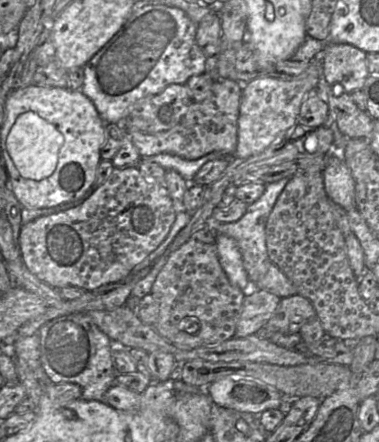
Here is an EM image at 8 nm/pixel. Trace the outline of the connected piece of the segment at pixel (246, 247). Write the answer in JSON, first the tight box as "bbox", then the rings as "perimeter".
{"bbox":[210,178,289,287],"perimeter":[[[283,178],[277,182],[267,184],[262,196],[248,205],[245,214],[238,221],[233,223],[210,223],[216,234],[226,235],[237,243],[243,259],[244,268],[249,278],[250,287],[255,287],[256,283],[263,278],[272,263],[267,253],[266,225],[277,199],[289,179]]]}

